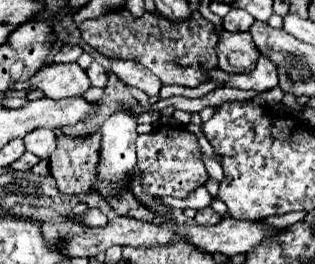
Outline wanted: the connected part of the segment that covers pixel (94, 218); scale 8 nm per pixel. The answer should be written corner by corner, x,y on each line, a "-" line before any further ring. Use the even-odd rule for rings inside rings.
91,209
87,213
87,219
85,219
85,225
89,227
104,227
107,224
107,217
103,213
99,213
97,209

